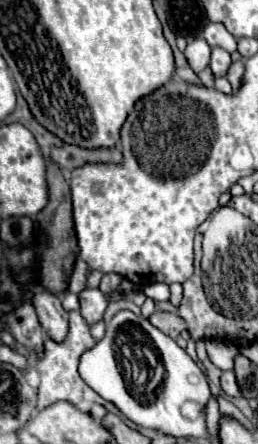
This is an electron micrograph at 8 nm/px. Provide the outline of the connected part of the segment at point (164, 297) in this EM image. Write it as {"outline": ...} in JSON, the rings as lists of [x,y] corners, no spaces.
{"outline":[[[148,283],[144,287],[144,295],[150,299],[156,299],[156,301],[168,301],[170,289],[166,283]]]}

